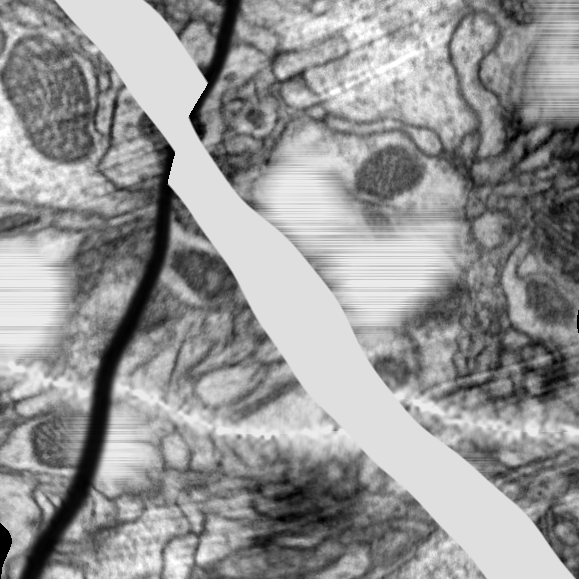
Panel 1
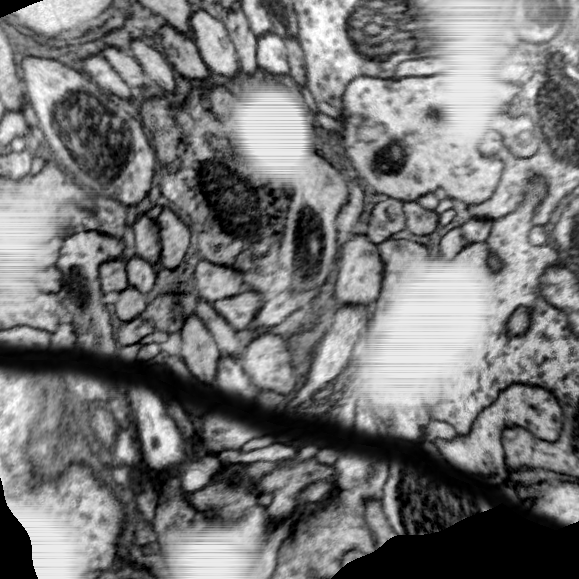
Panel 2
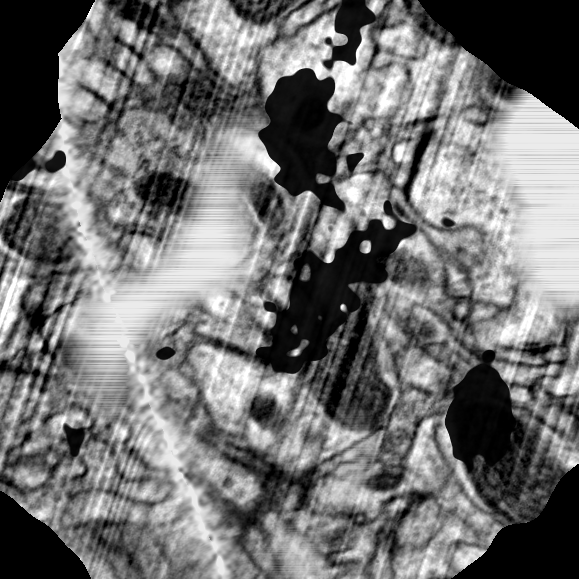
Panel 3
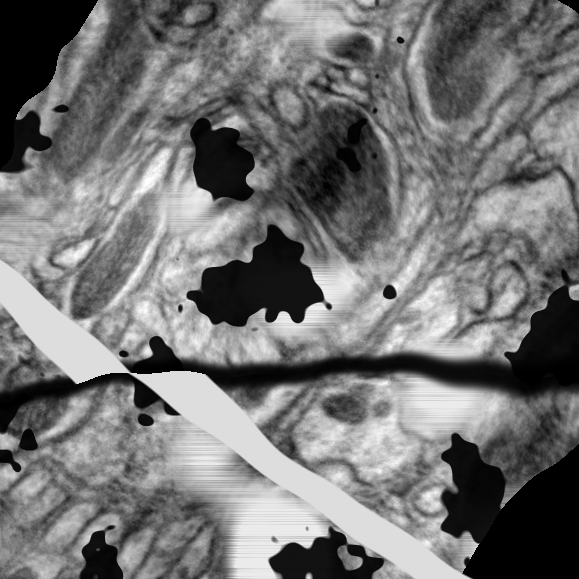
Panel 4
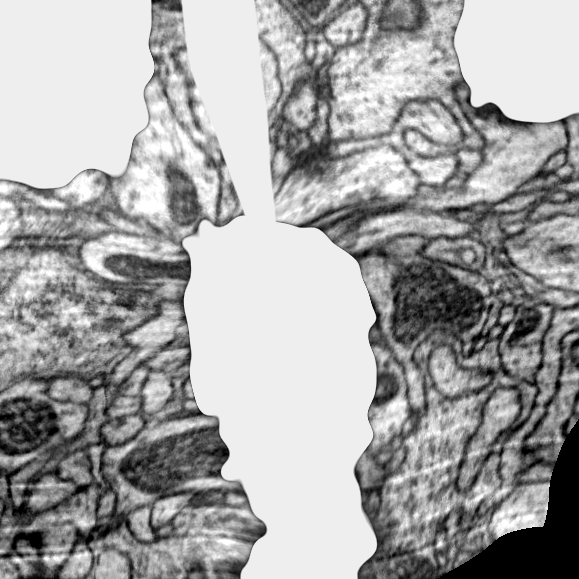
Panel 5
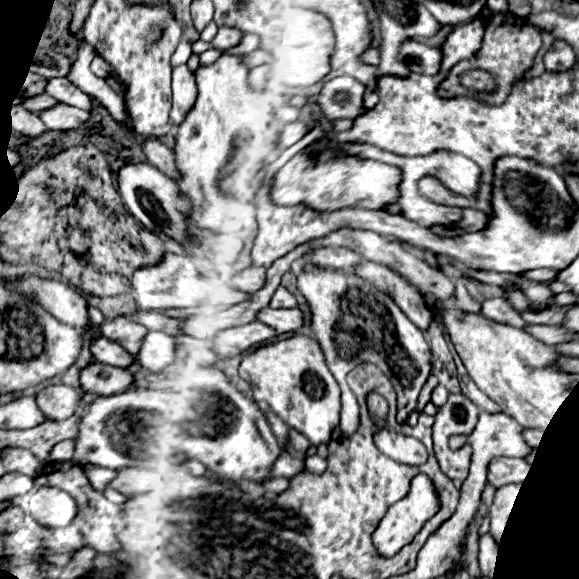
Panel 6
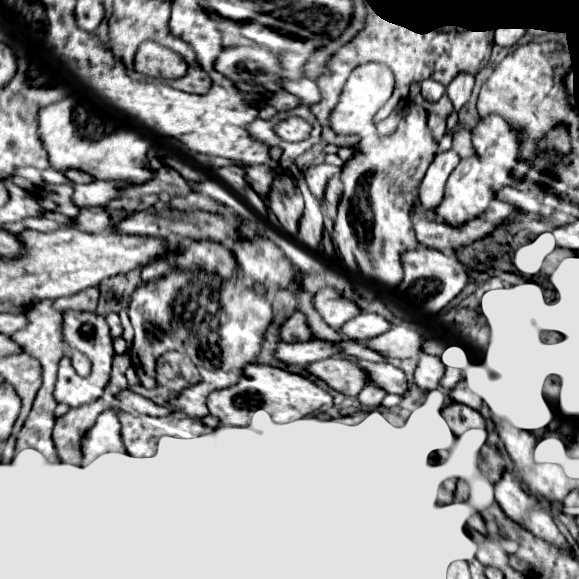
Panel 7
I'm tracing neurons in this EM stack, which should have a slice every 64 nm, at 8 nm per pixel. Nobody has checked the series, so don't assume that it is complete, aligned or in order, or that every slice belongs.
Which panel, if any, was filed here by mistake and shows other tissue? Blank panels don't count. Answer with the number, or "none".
none

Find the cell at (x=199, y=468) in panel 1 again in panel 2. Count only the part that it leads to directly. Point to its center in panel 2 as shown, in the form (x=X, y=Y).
(x=133, y=333)

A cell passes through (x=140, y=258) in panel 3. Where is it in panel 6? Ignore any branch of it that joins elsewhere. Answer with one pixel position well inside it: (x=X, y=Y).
(x=128, y=333)

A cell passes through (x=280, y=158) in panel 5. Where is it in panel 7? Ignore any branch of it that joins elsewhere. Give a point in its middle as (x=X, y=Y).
(x=315, y=178)

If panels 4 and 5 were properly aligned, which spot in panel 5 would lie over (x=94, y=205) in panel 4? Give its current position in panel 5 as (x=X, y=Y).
(x=221, y=516)

